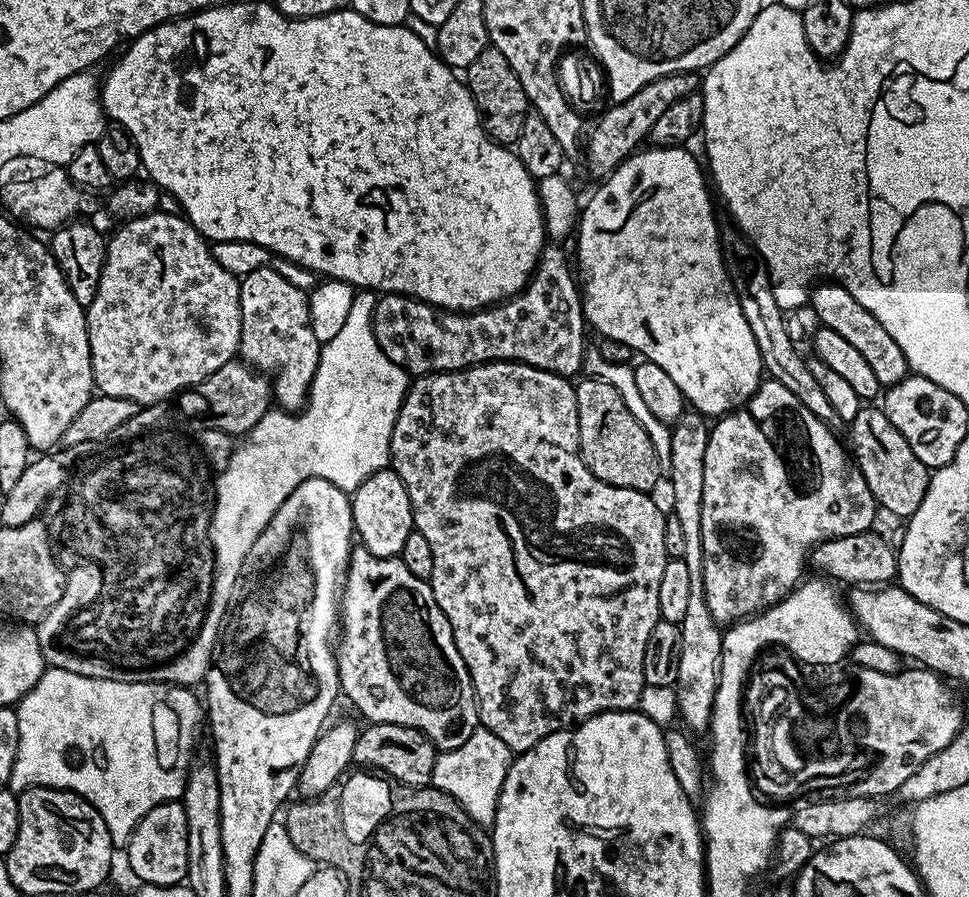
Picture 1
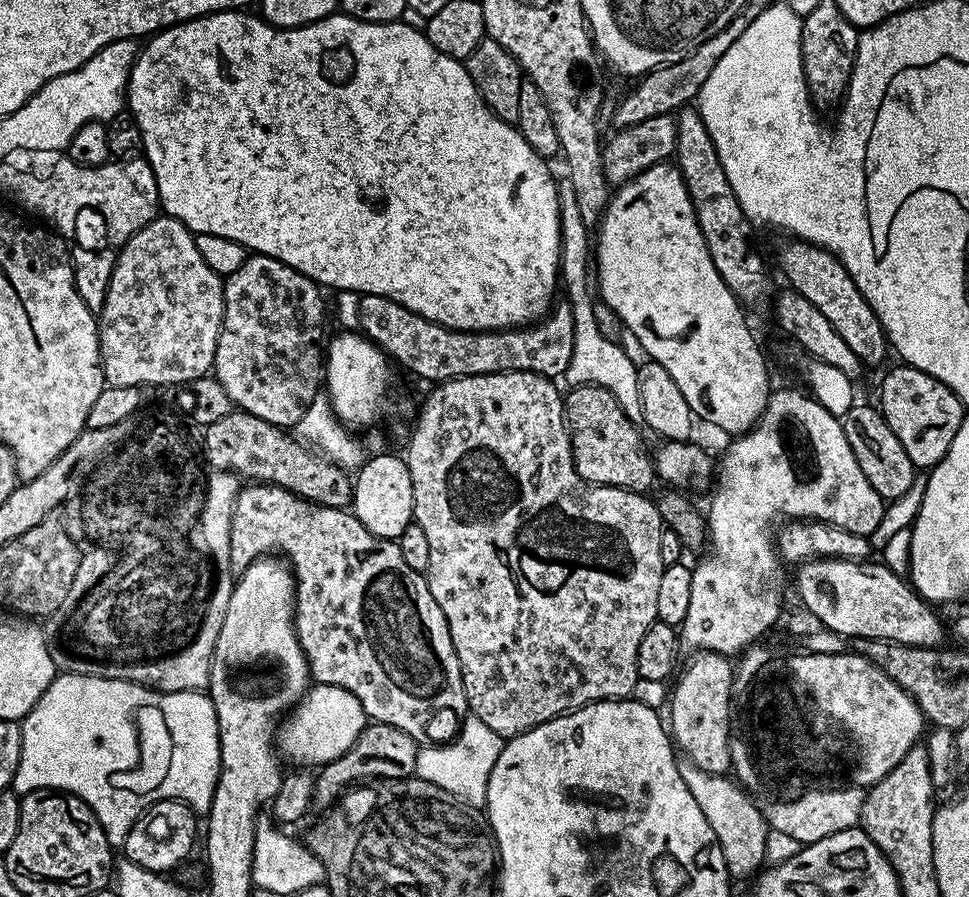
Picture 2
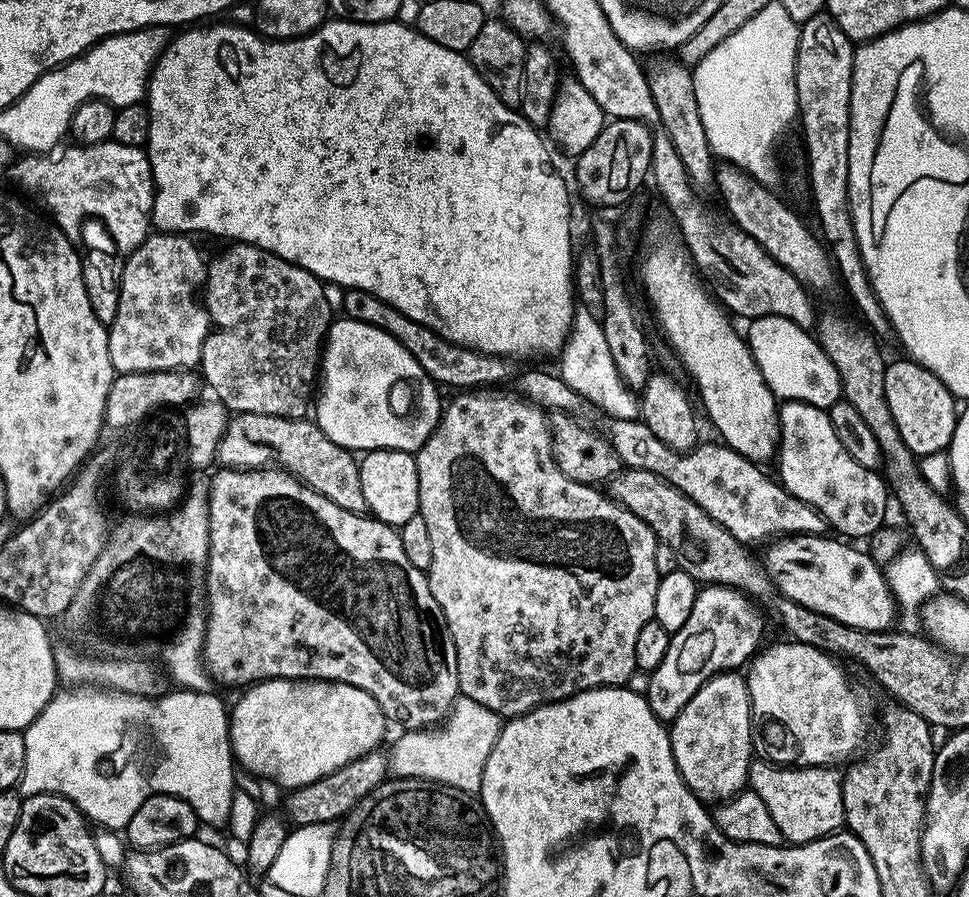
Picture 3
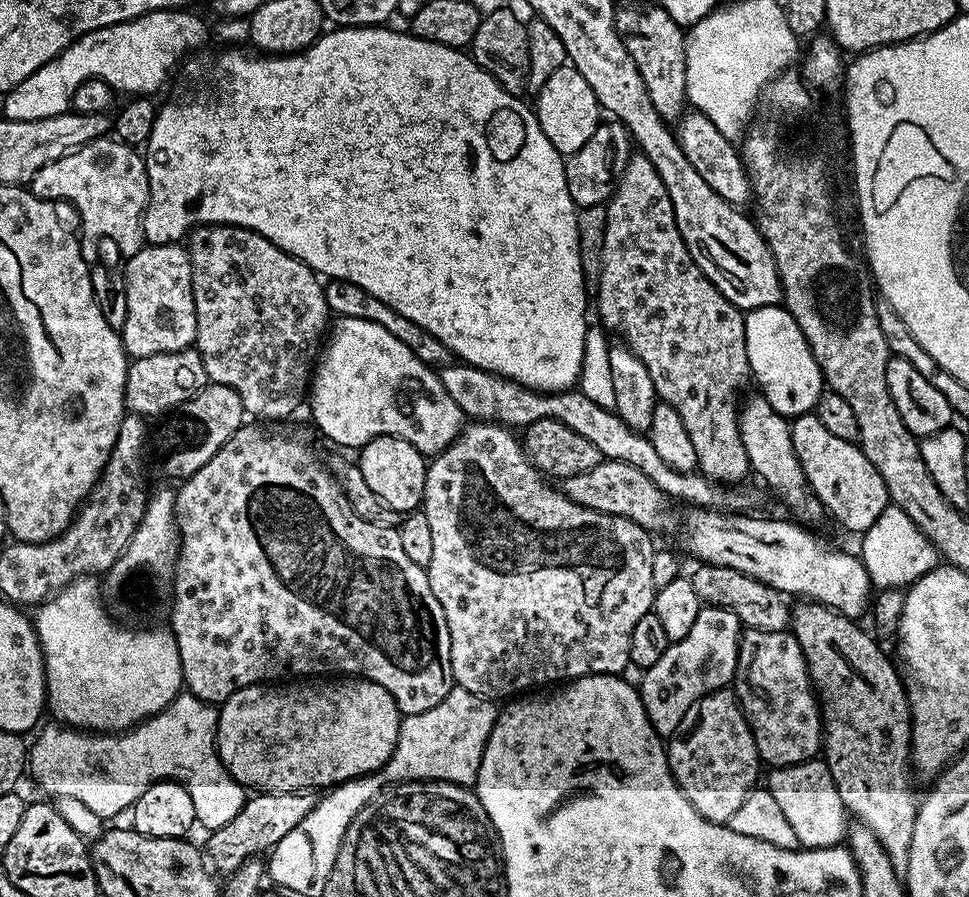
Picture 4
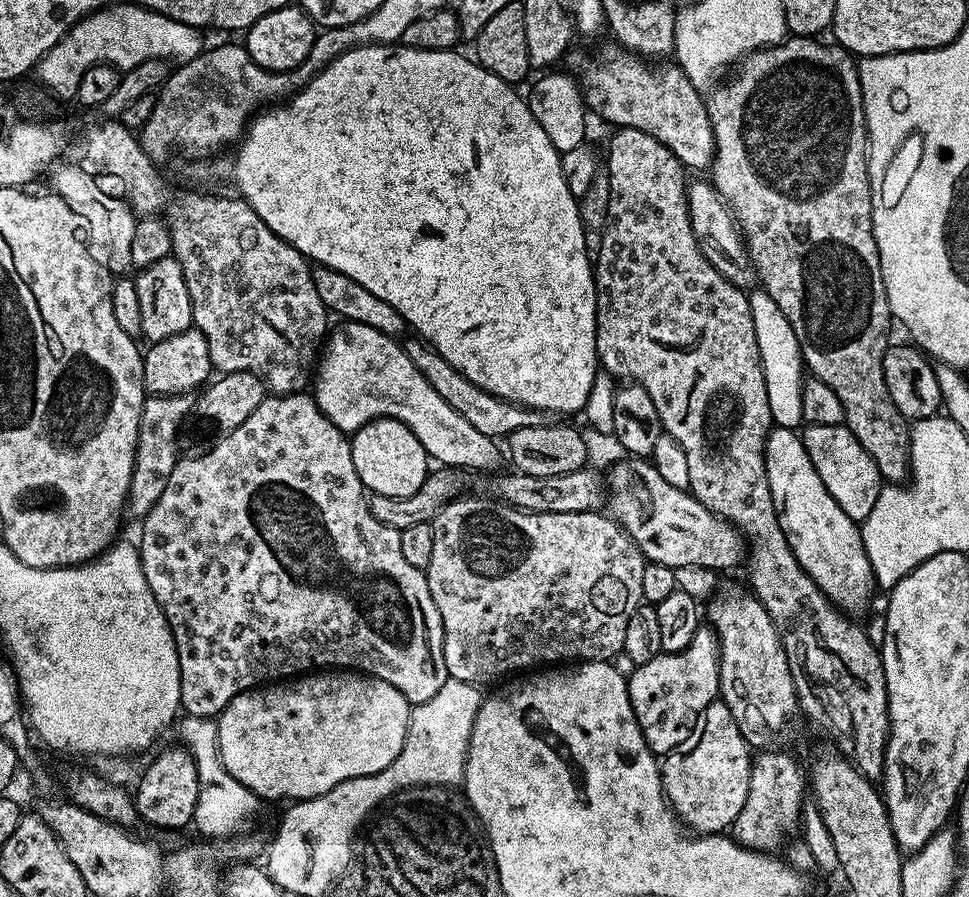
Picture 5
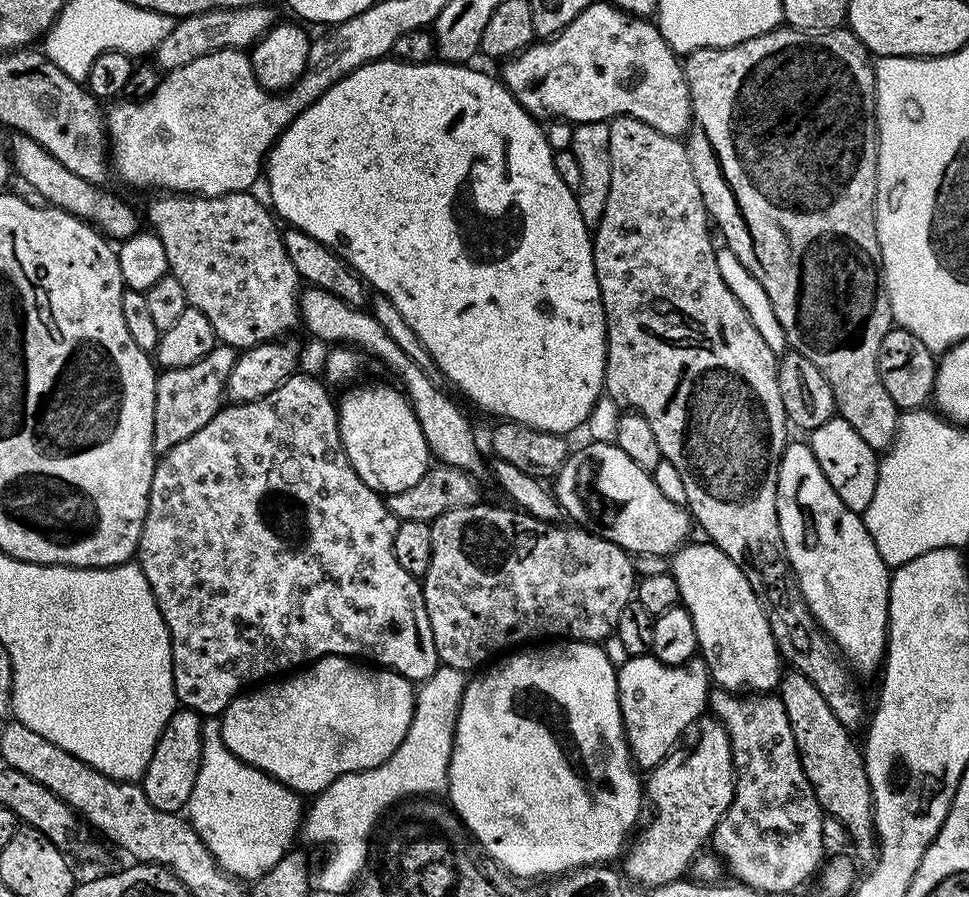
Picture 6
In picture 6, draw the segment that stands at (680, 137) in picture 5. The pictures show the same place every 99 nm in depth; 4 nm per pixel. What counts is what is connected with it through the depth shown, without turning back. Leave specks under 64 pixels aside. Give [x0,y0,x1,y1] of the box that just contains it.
[502,2,692,137]

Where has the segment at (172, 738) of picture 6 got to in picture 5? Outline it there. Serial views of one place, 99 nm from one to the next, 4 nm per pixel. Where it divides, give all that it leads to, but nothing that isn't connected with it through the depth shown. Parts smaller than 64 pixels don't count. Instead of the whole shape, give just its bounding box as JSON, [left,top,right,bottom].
[135,748,200,828]

